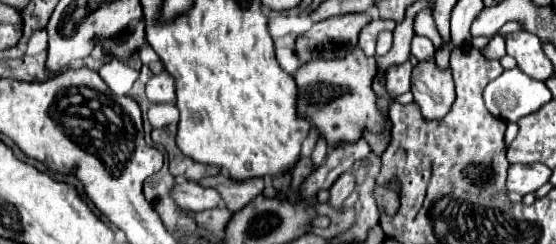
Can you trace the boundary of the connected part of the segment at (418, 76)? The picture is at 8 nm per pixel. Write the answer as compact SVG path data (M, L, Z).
M436 58L418 62L412 70L412 94L422 118L442 120L450 112L456 96L450 68L442 70Z

